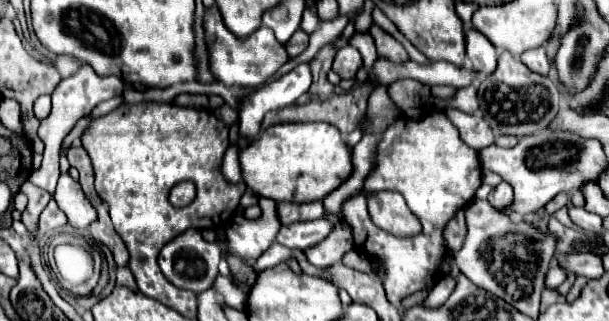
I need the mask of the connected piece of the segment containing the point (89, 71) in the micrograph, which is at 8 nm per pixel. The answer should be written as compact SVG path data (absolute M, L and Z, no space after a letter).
M83 64L73 76L61 80L61 84L55 88L55 92L51 96L53 98L53 110L45 120L41 120L41 126L37 130L37 134L41 136L41 140L45 144L45 154L43 154L43 162L41 162L39 169L29 176L29 180L33 184L45 188L53 196L57 180L59 180L59 174L61 174L61 170L59 170L59 150L61 150L61 144L63 144L65 136L71 132L71 128L75 126L75 122L79 118L89 114L99 102L105 102L105 100L111 100L113 96L123 94L123 88L125 86L123 86L121 78L117 78L117 76L107 76L107 78L97 76L93 72L93 68L89 68L87 64Z

